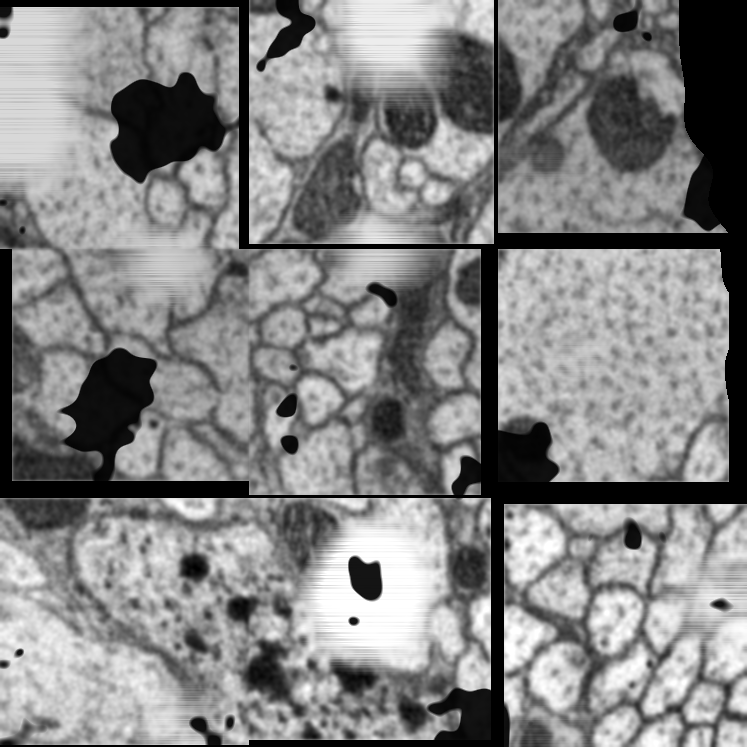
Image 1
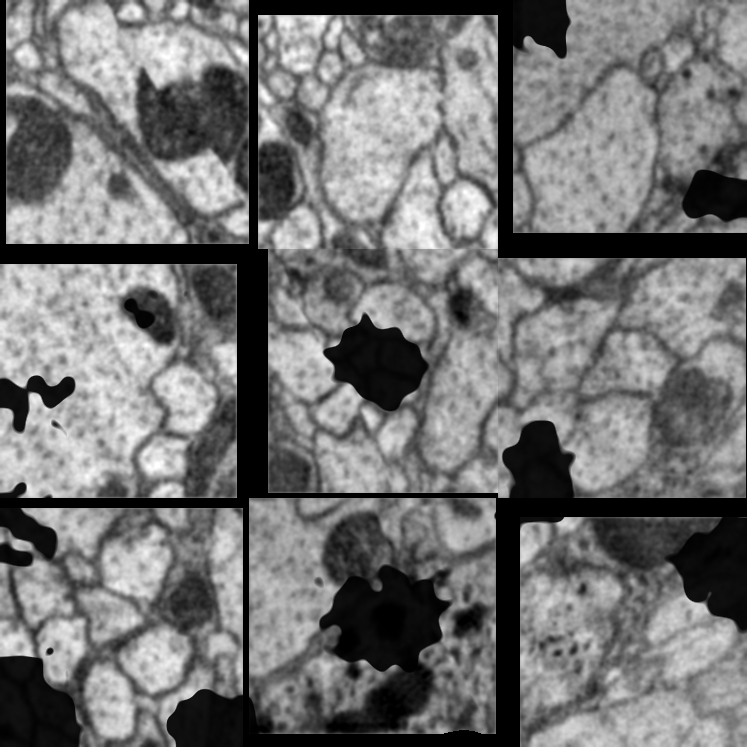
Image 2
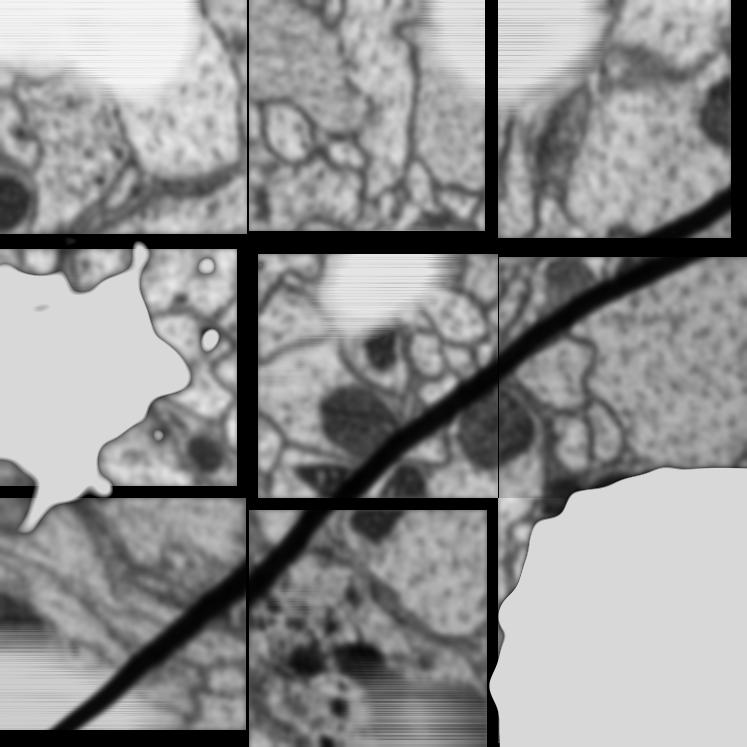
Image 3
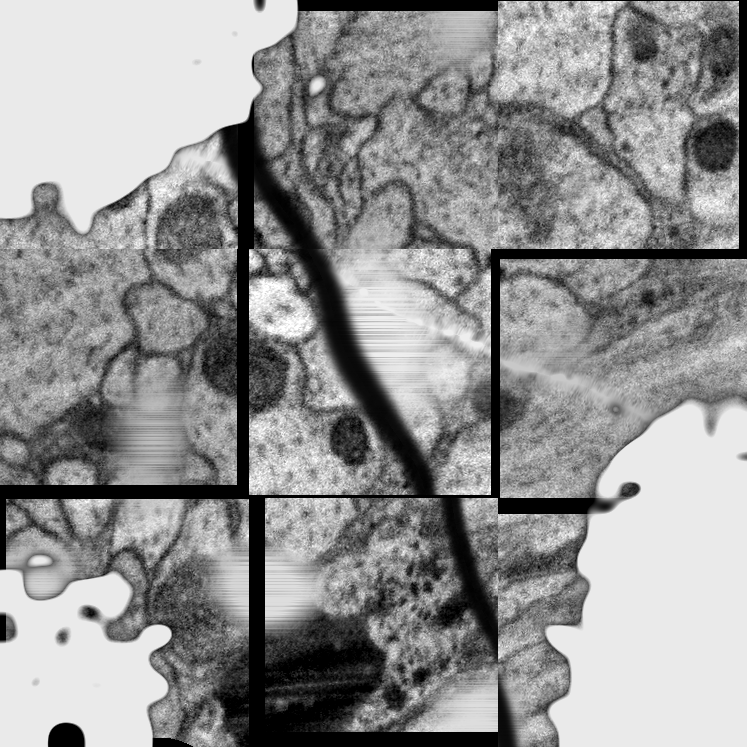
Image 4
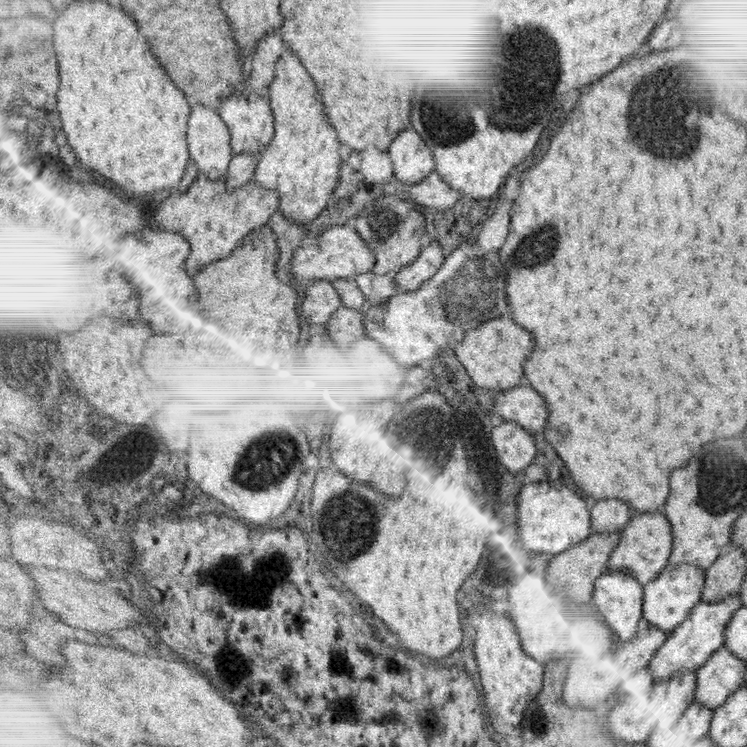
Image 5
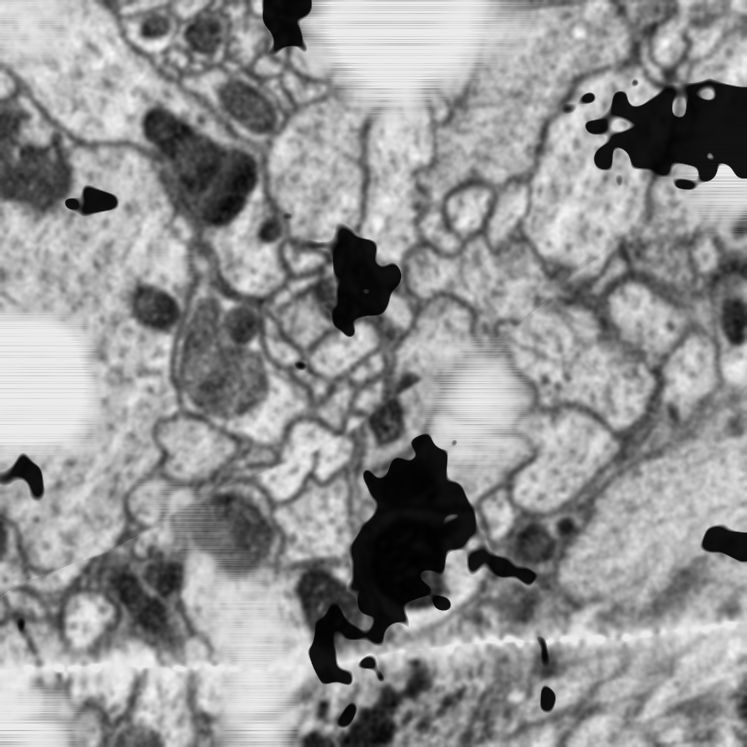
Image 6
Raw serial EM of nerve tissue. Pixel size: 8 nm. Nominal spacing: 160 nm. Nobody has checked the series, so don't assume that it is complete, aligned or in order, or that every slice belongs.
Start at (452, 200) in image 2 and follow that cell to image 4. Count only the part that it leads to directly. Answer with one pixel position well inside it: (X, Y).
(446, 94)

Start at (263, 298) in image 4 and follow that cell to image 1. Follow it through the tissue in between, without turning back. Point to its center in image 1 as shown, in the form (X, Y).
(321, 398)

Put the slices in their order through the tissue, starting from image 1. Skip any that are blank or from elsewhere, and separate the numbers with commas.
1, 2, 5, 6, 3, 4

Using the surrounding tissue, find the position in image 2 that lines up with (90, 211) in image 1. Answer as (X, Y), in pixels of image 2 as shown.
(587, 221)

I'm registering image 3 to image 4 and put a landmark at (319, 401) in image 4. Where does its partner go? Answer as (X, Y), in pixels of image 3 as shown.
(436, 442)

